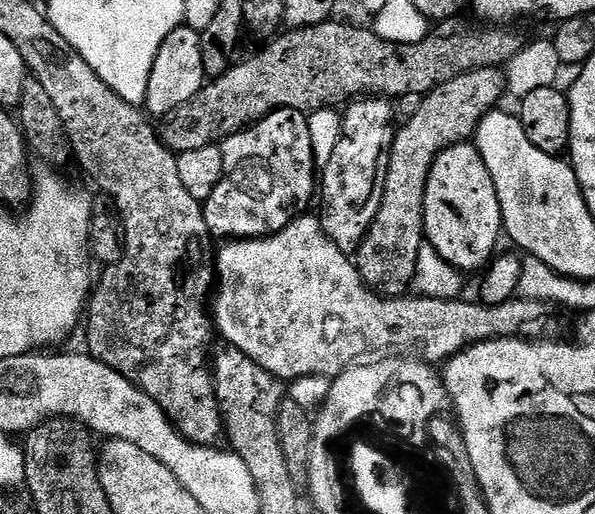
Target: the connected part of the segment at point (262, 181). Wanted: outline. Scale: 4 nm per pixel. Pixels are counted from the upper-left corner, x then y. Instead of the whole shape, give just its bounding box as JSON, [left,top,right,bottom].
[203,109,318,241]

